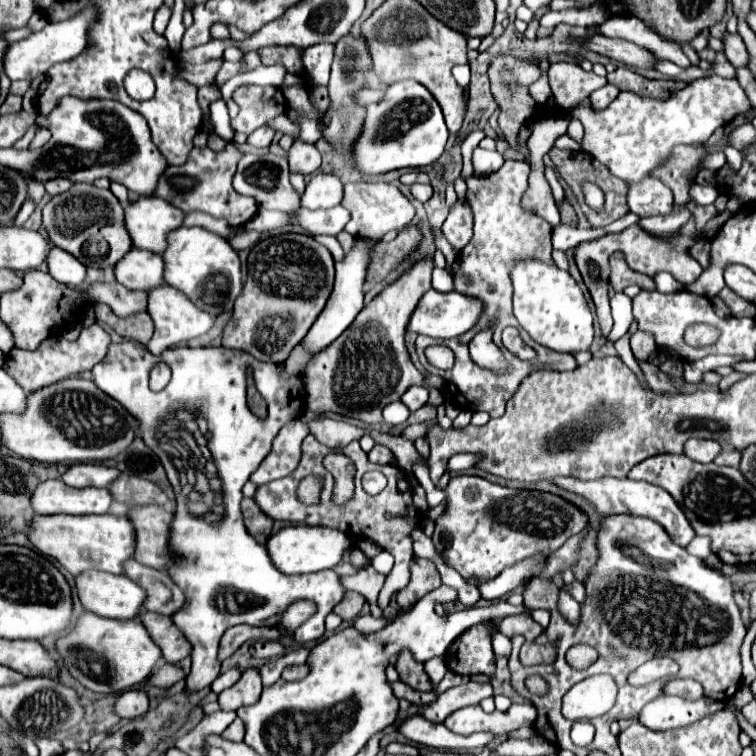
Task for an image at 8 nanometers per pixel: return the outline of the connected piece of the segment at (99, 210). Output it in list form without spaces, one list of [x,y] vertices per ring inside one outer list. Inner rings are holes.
[[[74,183],[70,191],[52,197],[50,203],[42,209],[42,215],[44,215],[44,229],[48,231],[50,241],[56,247],[72,253],[86,267],[108,267],[108,265],[114,267],[134,247],[130,233],[126,229],[124,207],[120,205],[120,201],[114,197],[110,189],[98,189],[96,185],[88,185],[88,183]]]

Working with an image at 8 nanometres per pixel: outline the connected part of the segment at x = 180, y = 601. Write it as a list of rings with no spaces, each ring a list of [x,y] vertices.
[[[128,561],[124,563],[124,573],[148,589],[148,599],[146,599],[146,609],[148,611],[158,611],[162,615],[174,615],[178,613],[184,603],[184,591],[168,577],[166,571],[158,571],[146,565],[140,565],[138,561]]]

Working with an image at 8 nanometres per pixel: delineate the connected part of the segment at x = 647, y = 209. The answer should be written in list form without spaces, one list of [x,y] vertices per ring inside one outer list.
[[[718,75],[702,77],[690,83],[680,93],[668,99],[640,97],[632,91],[622,91],[604,111],[594,111],[590,101],[582,101],[572,115],[584,125],[584,149],[602,161],[610,173],[628,185],[628,207],[638,217],[670,215],[674,209],[672,191],[652,175],[654,169],[670,161],[672,149],[680,143],[706,143],[712,133],[728,125],[736,115],[750,109],[748,95],[734,79]]]

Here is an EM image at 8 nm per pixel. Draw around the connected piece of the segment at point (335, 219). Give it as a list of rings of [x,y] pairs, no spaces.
[[[336,205],[326,211],[308,211],[300,207],[298,223],[302,229],[306,229],[312,235],[318,235],[318,233],[338,235],[348,223],[348,211],[342,205]]]

